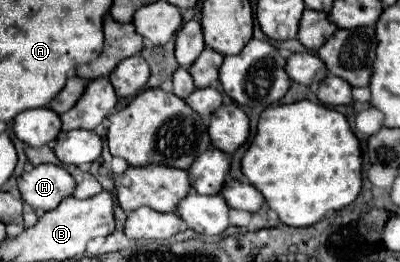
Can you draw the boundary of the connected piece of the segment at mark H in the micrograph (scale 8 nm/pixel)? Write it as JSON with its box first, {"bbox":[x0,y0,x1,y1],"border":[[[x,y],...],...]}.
{"bbox":[19,165,75,213],"border":[[[37,165],[19,177],[21,199],[37,213],[55,209],[75,189],[75,179],[59,165]]]}

